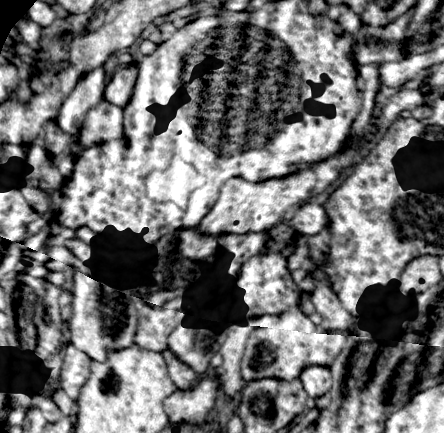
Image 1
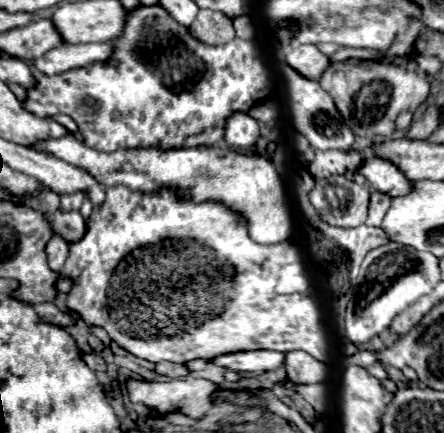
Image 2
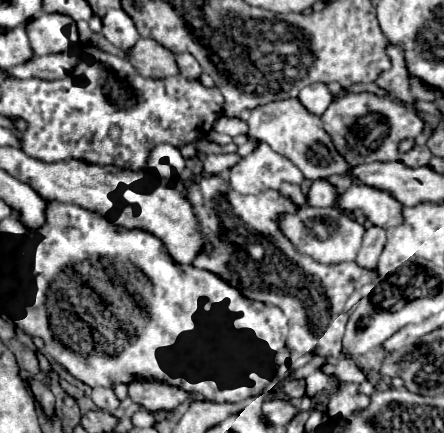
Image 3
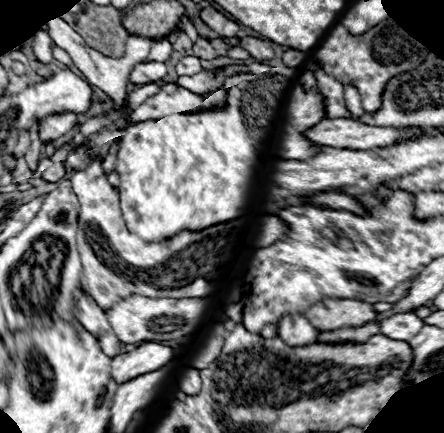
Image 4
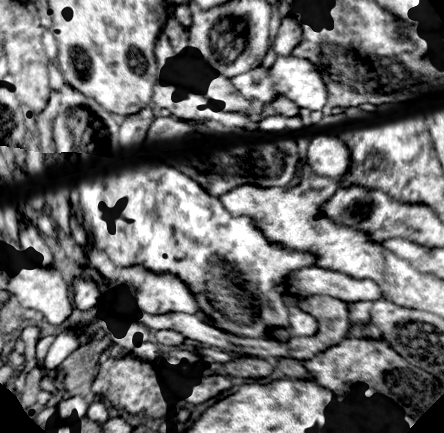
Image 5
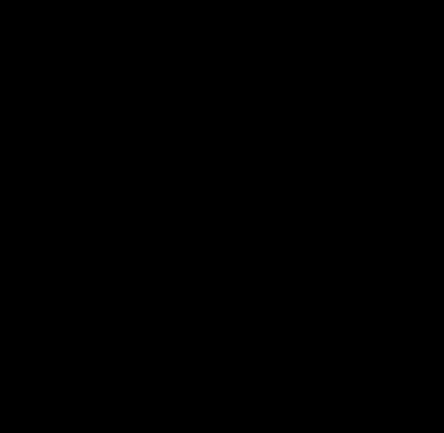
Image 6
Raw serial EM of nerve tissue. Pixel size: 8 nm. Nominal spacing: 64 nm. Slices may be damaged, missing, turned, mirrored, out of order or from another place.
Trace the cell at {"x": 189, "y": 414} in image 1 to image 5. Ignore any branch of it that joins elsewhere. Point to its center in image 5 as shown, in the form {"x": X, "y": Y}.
{"x": 186, "y": 105}

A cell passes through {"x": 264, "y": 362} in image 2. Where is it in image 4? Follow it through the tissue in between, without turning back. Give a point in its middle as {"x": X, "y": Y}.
{"x": 174, "y": 100}

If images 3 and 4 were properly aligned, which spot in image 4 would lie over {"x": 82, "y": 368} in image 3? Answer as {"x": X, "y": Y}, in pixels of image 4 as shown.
{"x": 221, "y": 75}

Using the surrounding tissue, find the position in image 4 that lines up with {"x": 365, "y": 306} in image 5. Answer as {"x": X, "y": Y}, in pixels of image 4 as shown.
{"x": 357, "y": 117}

